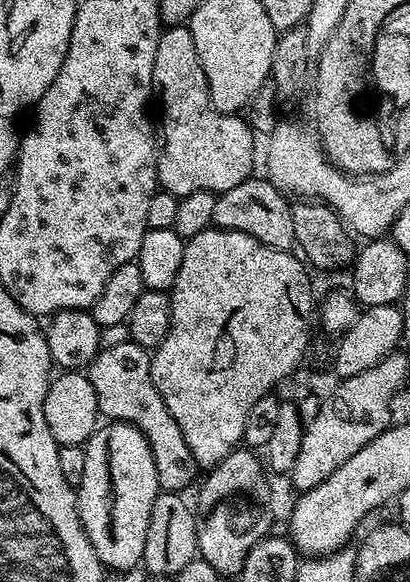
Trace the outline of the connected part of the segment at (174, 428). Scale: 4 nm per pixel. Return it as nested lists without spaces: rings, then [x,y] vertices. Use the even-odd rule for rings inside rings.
[[[123,340],[113,346],[105,345],[86,367],[90,384],[94,384],[94,396],[98,396],[98,408],[105,419],[114,422],[131,422],[146,436],[154,456],[154,468],[158,468],[161,491],[184,492],[196,478],[198,467],[178,420],[170,416],[170,408],[158,396],[152,379],[152,356],[145,347],[137,342]]]

